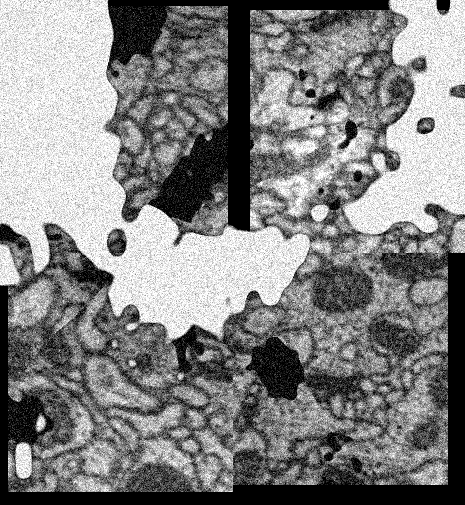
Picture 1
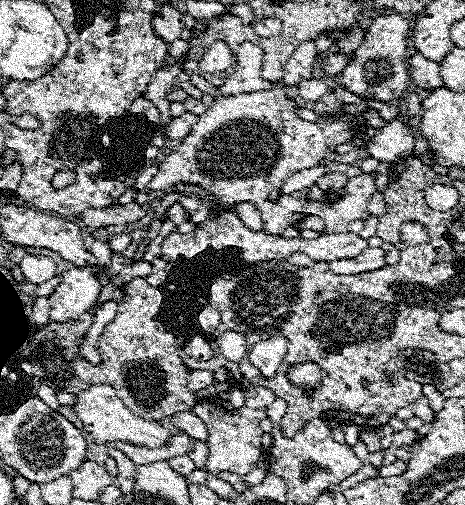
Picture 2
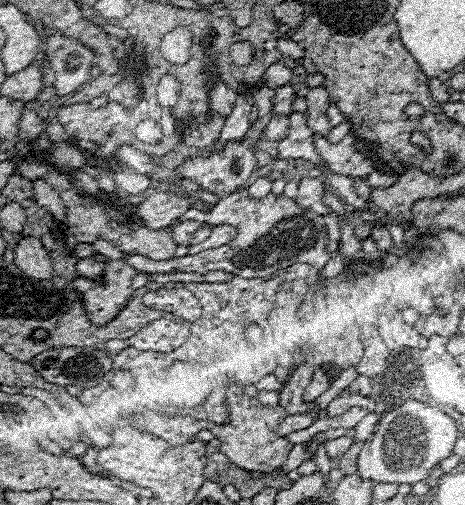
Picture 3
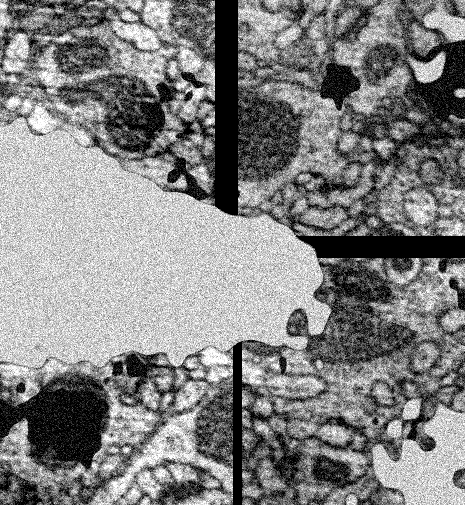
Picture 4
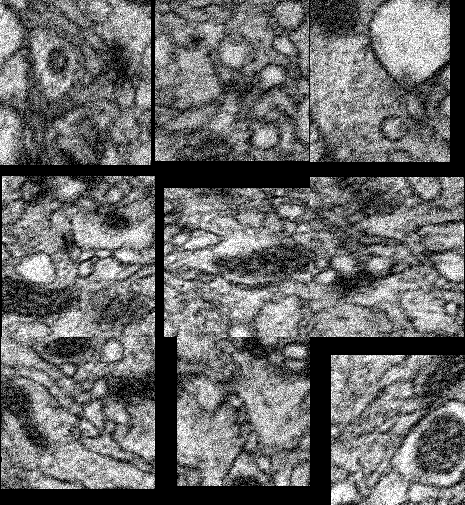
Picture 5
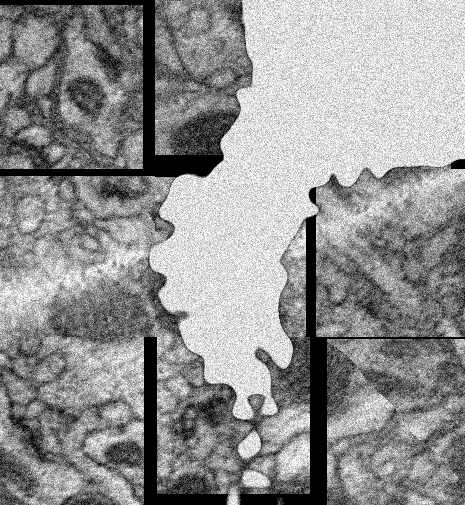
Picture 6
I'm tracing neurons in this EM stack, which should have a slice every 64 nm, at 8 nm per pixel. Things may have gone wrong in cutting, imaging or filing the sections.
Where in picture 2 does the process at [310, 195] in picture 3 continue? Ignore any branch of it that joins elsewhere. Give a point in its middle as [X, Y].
[177, 213]

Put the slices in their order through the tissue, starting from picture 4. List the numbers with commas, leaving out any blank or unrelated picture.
4, 6, 2, 1, 5, 3

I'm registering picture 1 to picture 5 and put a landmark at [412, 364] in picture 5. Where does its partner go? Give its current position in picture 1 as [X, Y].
[88, 334]

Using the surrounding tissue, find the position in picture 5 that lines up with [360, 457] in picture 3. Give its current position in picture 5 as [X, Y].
[391, 461]

